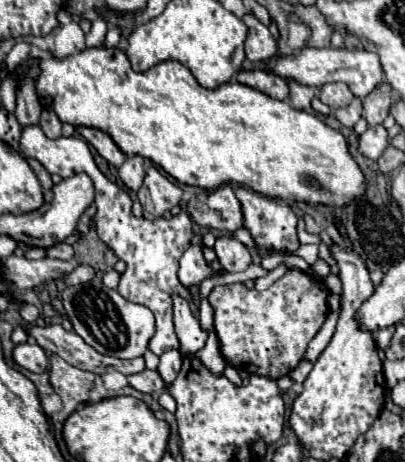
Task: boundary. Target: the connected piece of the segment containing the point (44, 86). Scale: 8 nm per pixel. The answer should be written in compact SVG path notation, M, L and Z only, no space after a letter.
M85 48L63 60L41 60L37 96L45 94L53 98L53 110L61 122L93 126L107 132L123 154L149 158L181 184L213 190L221 184L237 182L269 198L325 204L331 208L343 208L367 192L363 172L349 154L345 136L329 128L315 114L295 110L285 100L269 98L239 82L225 82L215 90L207 90L195 80L187 66L175 60L159 62L147 72L137 74L119 48Z

